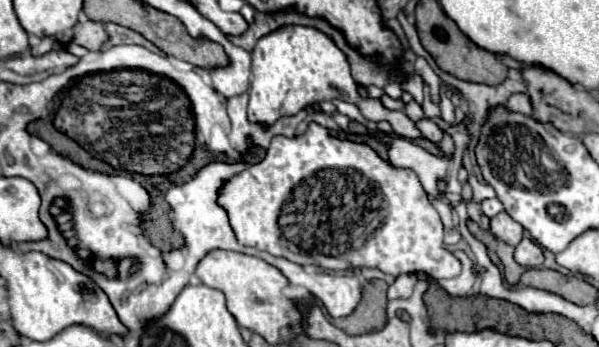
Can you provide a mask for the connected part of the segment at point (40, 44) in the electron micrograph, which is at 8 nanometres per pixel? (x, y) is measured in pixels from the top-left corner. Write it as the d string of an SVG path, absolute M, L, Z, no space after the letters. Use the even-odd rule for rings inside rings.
M29 35L29 47L31 47L31 53L33 55L45 55L51 49L61 49L57 45L57 39L55 37L41 39L41 37L35 37L35 35Z

